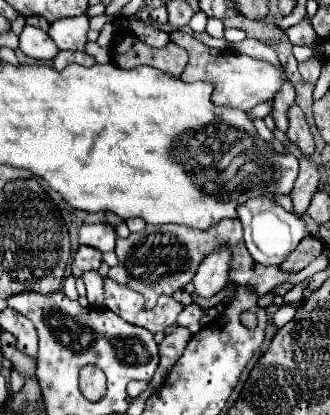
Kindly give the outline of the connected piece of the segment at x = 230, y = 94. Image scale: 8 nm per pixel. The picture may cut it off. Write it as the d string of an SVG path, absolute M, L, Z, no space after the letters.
M191 43L191 63L185 67L185 73L181 75L183 81L207 81L215 87L211 99L219 107L231 107L241 111L251 111L255 105L269 101L269 97L275 97L279 91L283 77L277 67L269 65L267 61L253 59L249 55L233 53L223 49L223 55L219 49L205 47L203 43Z

